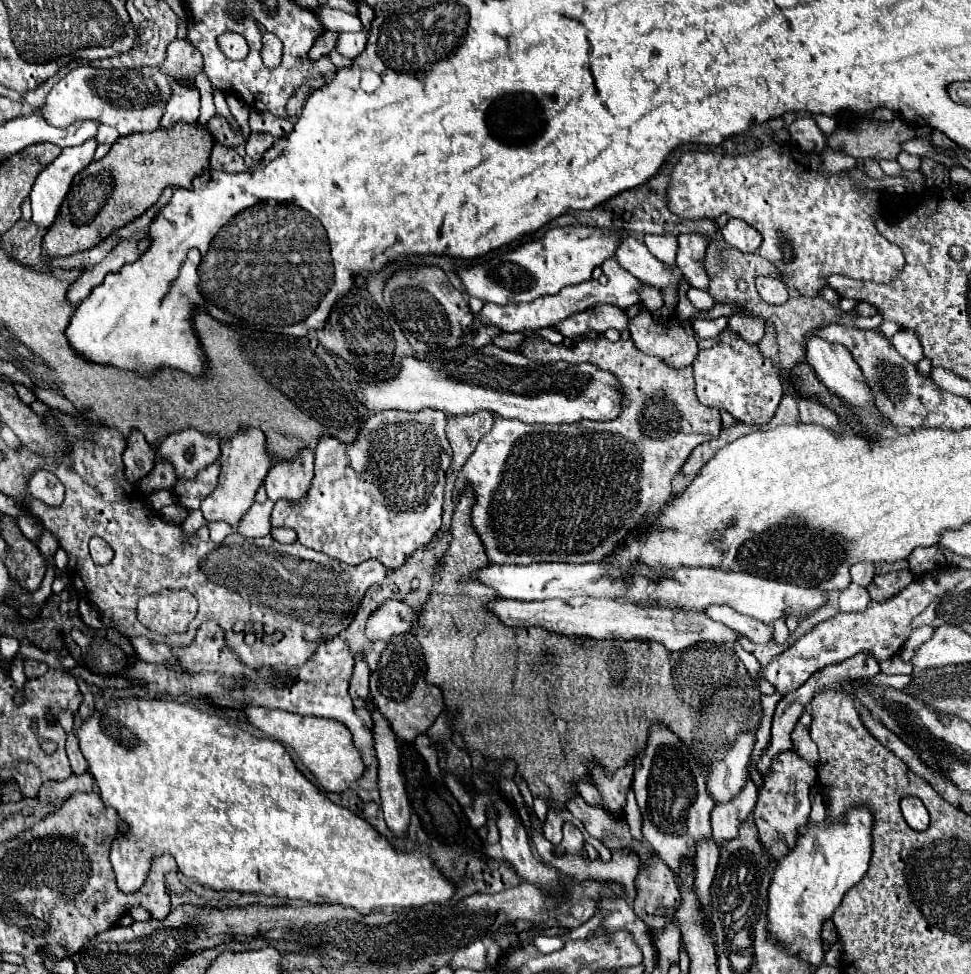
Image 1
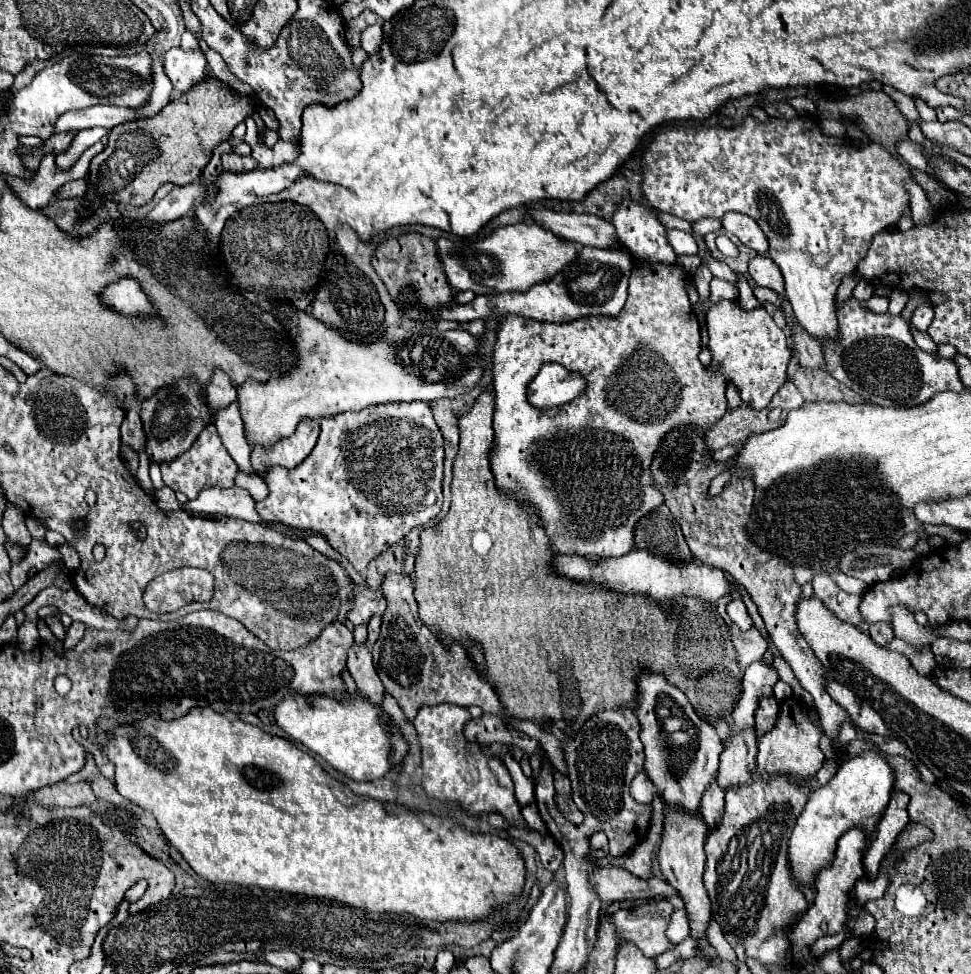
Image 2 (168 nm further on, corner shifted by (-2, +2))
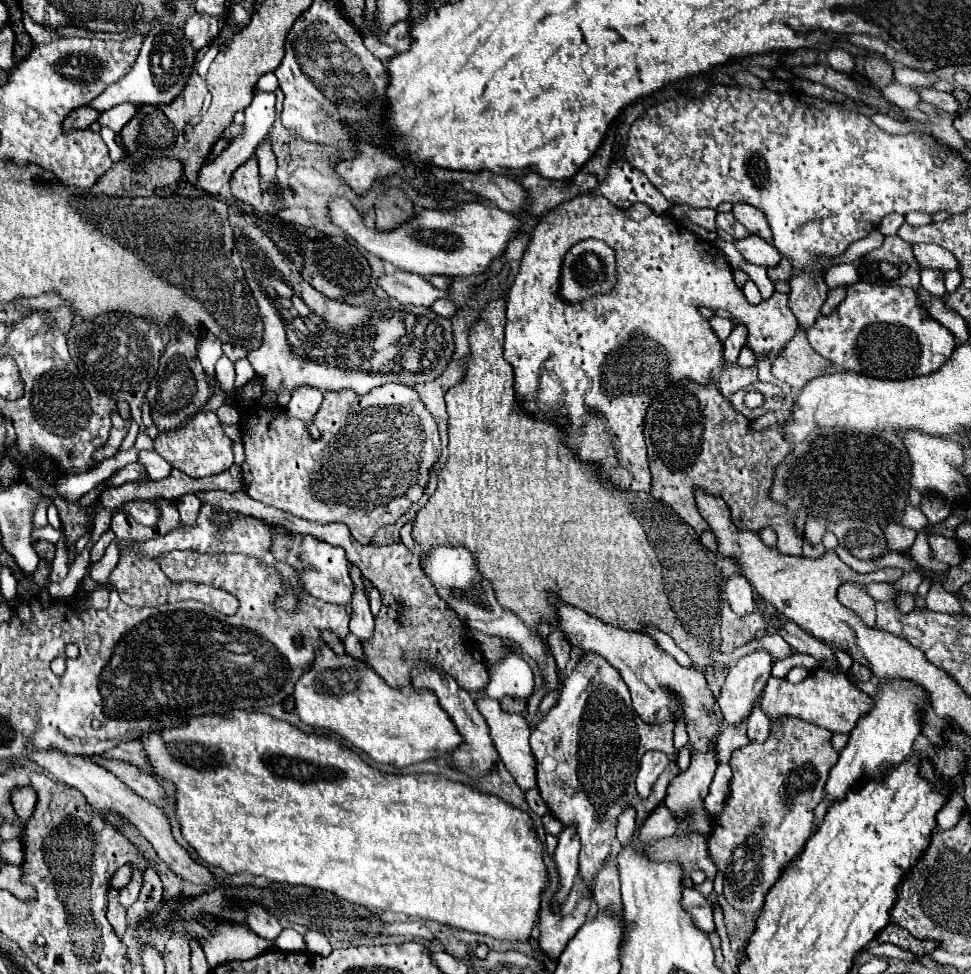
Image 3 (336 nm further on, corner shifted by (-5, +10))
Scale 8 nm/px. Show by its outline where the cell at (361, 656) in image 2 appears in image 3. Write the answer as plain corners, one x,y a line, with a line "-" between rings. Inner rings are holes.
350,567
352,573
352,581
354,581
354,597
352,597
352,619
350,619
350,633
354,633
360,643
364,643
364,639
368,639
368,635
372,635
372,627
374,627
374,617
370,613
370,605
368,599
364,595
364,587
362,587
362,573
358,567

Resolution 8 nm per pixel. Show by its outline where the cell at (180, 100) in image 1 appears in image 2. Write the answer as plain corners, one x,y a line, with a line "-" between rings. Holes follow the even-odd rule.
201,47
169,49
165,53
165,73
173,81
173,99
189,91
189,87
197,85
197,81
203,79
205,69
207,69
207,59

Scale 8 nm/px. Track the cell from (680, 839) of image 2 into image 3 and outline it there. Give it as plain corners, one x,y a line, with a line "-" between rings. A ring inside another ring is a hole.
692,751
692,763
690,763
688,771
680,773
668,785
668,795
664,799
664,805
678,819
680,831
696,831
696,833
704,833
704,835
708,835
712,831
712,819
704,807
704,799
710,791
714,771
716,771
716,753
714,751
710,751
710,753
694,753

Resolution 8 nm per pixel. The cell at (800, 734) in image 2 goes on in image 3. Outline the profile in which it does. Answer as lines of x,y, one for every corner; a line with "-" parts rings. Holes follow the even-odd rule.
842,663
842,669
834,673
814,669
810,671
808,679
796,685
788,683
786,679
770,677
764,687
764,695
760,699
760,707
768,715
770,725
780,727
782,719
792,717
792,719
804,719
806,723
828,729
830,733
850,733
852,727
860,721
860,717
864,717
872,709
872,699
846,679
848,667
850,665

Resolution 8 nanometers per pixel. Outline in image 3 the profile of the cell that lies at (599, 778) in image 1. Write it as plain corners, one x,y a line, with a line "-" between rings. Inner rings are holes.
586,651
582,661
564,681
558,703
532,731
530,747
536,757
536,775
538,775
540,795
544,799
544,803
548,805
548,809
552,811
552,815
556,819
560,819
562,827
570,827
570,825
576,827
576,833
582,843
578,877
582,877
584,883
588,883
588,887
592,887
600,867
604,867
602,863
608,861
612,855
612,841
616,839
616,819
620,817
620,811
624,811
624,807
636,807
636,823
640,827
642,821
664,801
668,783
678,775
674,747
672,747
672,727
674,727
672,723
664,723
660,727
644,723
632,707
630,691
628,691
626,683
620,679
620,673
600,655
-
652,749
672,755
672,763
658,777
648,799
640,799
634,789
634,779
638,775
642,755

